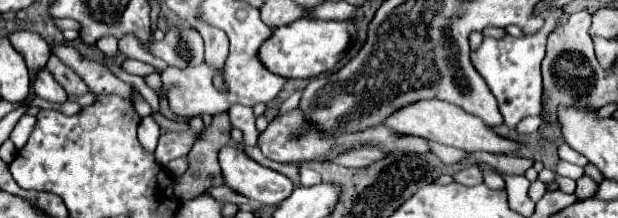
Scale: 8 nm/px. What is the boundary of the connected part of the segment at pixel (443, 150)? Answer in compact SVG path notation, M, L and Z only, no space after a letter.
M429 140L429 147L432 153L436 154L444 164L452 165L460 163L468 156L468 153L453 147L444 146Z

